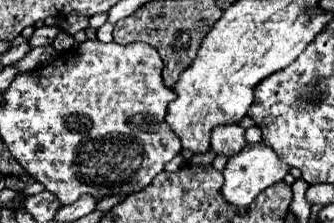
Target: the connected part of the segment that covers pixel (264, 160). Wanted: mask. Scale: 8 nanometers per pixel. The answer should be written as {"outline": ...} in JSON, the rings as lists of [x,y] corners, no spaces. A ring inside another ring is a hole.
{"outline":[[[255,143],[255,145],[247,145],[247,149],[243,149],[243,153],[239,153],[239,157],[231,157],[231,161],[227,161],[225,169],[223,169],[223,189],[221,195],[223,199],[233,205],[233,207],[247,207],[251,205],[251,201],[267,187],[283,181],[283,177],[289,173],[289,165],[283,163],[275,151],[263,143]]]}

